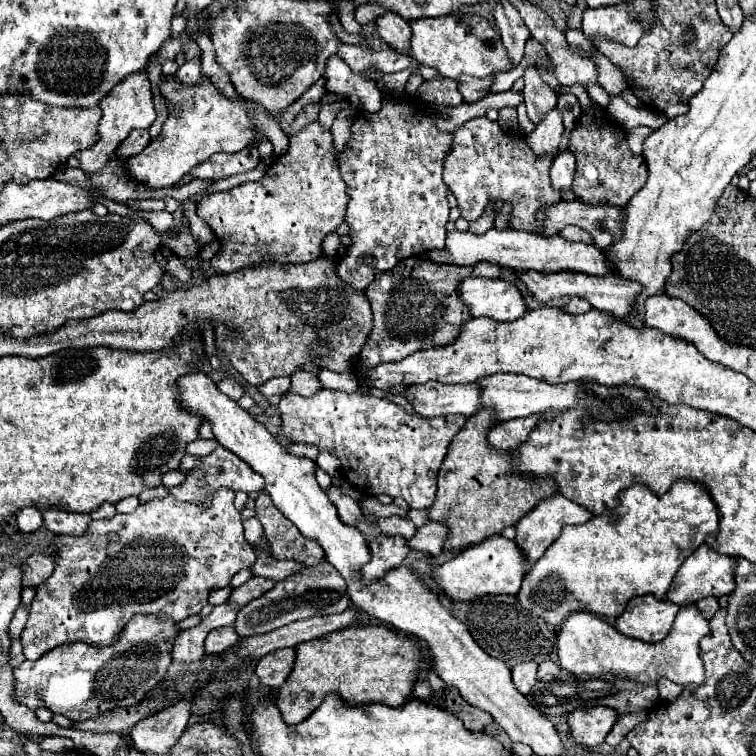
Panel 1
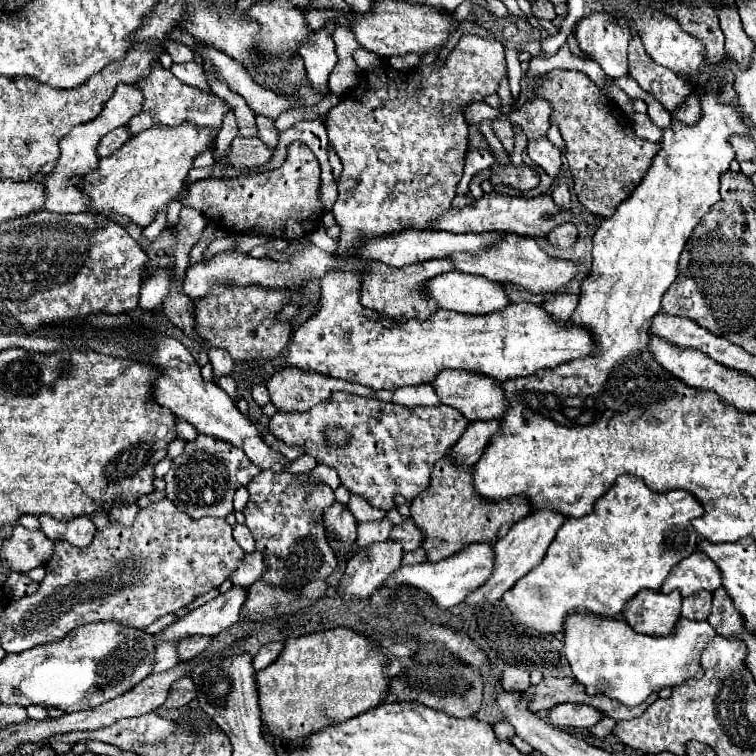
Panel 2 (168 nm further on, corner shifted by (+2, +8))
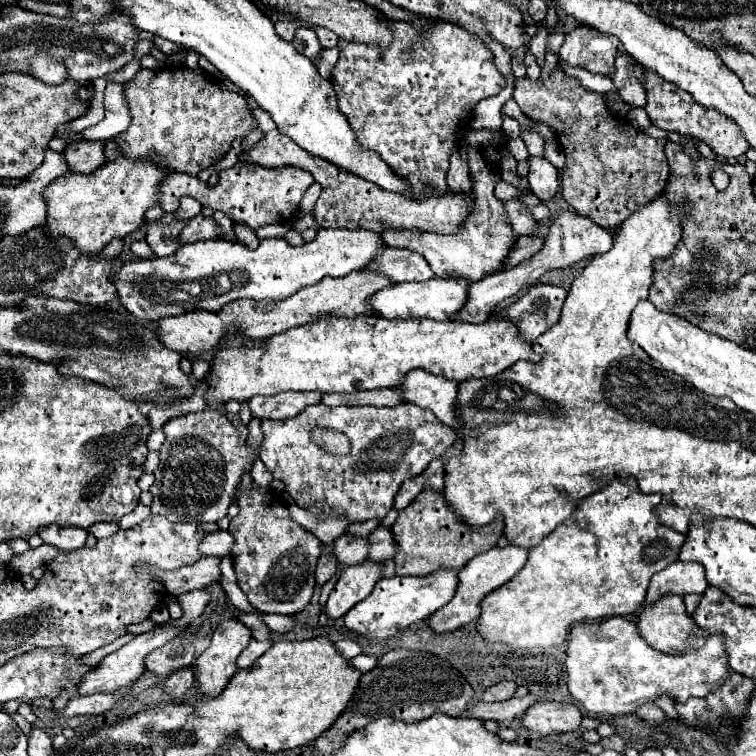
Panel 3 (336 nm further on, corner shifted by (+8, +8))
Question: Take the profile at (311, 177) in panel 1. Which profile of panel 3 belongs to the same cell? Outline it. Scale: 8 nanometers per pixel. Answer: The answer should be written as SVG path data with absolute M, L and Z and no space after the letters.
M238 162L236 166L222 170L220 180L214 188L210 188L206 182L198 180L196 176L170 172L160 182L160 198L158 206L164 212L176 212L180 196L192 196L202 206L208 206L212 210L226 212L234 222L246 224L252 230L266 226L266 224L288 224L290 218L296 216L298 204L304 196L304 192L314 182L312 174L296 168L296 166L280 166L280 168L264 168L254 162Z

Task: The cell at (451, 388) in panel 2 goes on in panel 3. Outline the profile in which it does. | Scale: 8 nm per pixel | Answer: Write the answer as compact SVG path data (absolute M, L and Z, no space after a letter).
M412 370L404 376L404 382L398 384L402 400L418 408L434 412L434 416L446 426L460 428L454 418L454 400L456 400L456 382L444 376L432 376L424 370Z

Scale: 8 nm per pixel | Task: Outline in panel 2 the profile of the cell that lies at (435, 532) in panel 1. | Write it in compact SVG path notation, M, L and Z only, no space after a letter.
M406 520L404 524L400 526L394 526L392 534L390 534L390 540L400 540L402 546L404 546L404 552L410 552L410 550L416 550L422 546L422 540L424 534L422 530L412 522L412 520Z

